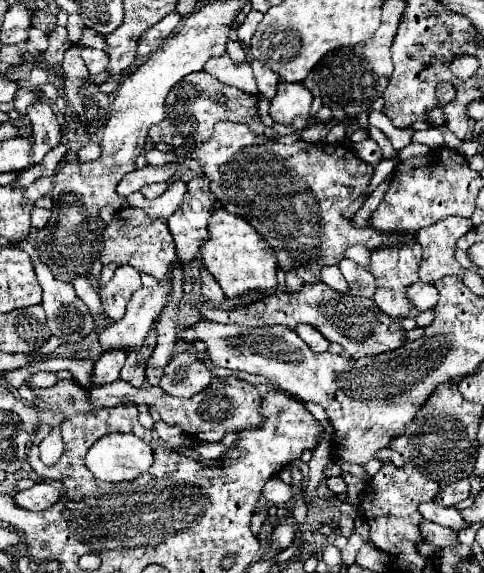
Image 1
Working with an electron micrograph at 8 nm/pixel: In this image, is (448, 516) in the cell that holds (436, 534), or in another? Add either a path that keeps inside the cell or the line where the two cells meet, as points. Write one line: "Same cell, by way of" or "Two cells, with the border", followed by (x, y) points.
Two cells, with the border (423, 518), (433, 521), (438, 525), (449, 527), (450, 529), (453, 529), (457, 534)

